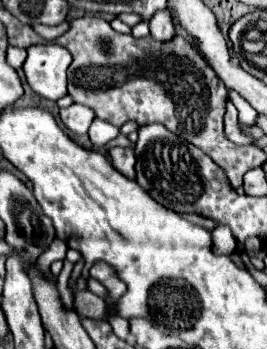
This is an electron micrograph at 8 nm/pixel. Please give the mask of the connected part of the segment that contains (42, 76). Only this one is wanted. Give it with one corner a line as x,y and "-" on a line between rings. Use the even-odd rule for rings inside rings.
36,44
28,48
24,74
30,88
48,100
66,96
66,70
72,56
66,48
56,44

